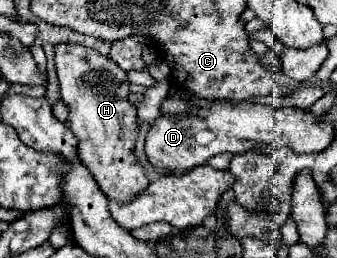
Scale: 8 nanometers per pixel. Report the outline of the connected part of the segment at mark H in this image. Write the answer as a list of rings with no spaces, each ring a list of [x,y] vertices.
[[[56,44],[54,62],[60,80],[62,102],[70,106],[70,130],[80,140],[78,156],[92,172],[96,184],[108,200],[130,202],[148,188],[144,168],[138,164],[134,144],[138,136],[136,108],[128,102],[126,72],[110,58],[78,44]]]

